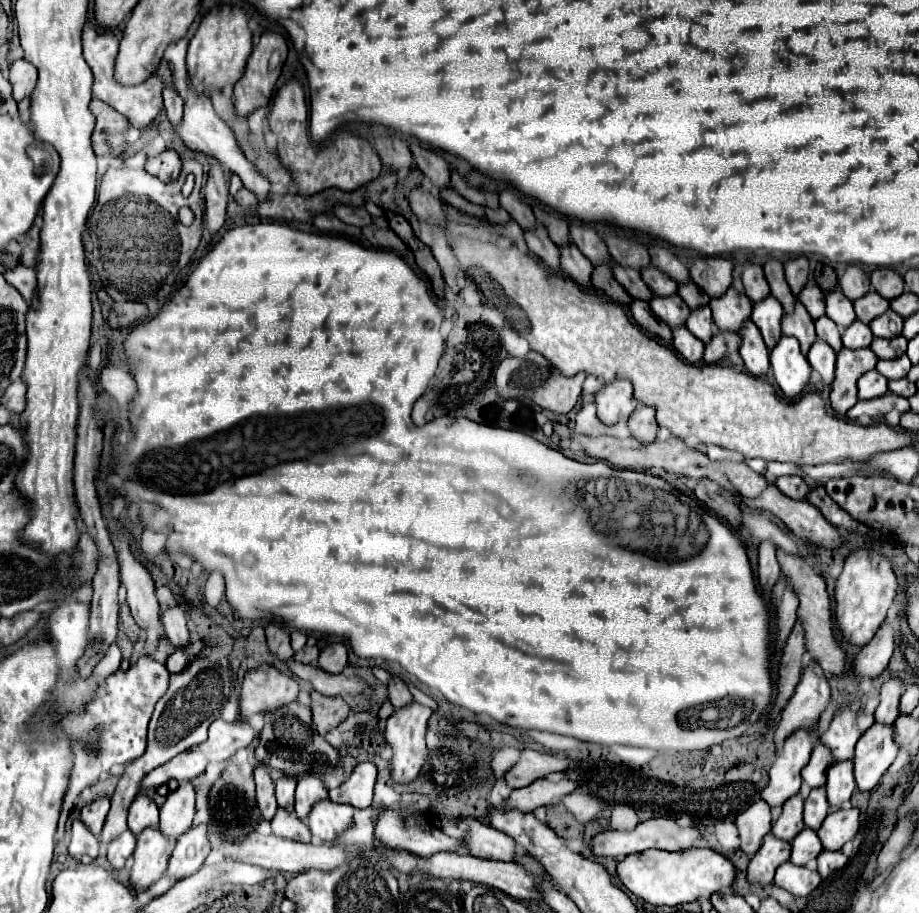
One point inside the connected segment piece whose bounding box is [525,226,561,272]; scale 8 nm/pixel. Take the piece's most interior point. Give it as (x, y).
(539, 243)

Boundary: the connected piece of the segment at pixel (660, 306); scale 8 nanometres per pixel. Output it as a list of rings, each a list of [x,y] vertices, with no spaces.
[[[673,294],[673,296],[653,296],[653,302],[649,302],[649,306],[657,314],[657,318],[661,318],[673,330],[685,326],[687,316],[691,314],[689,306],[685,306],[685,302],[677,294]]]

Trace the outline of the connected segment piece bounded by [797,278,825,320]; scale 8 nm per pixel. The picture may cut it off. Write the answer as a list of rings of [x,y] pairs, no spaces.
[[[809,280],[809,286],[805,286],[805,290],[797,296],[797,300],[807,308],[807,312],[811,314],[813,320],[825,316],[825,294],[823,290],[815,284],[815,280]]]

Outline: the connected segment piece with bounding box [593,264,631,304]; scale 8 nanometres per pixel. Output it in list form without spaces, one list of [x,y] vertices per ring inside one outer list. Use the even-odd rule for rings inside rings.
[[[597,266],[593,270],[593,288],[605,292],[611,300],[619,302],[619,304],[631,304],[631,296],[623,290],[623,286],[613,278],[611,268],[609,266]]]

